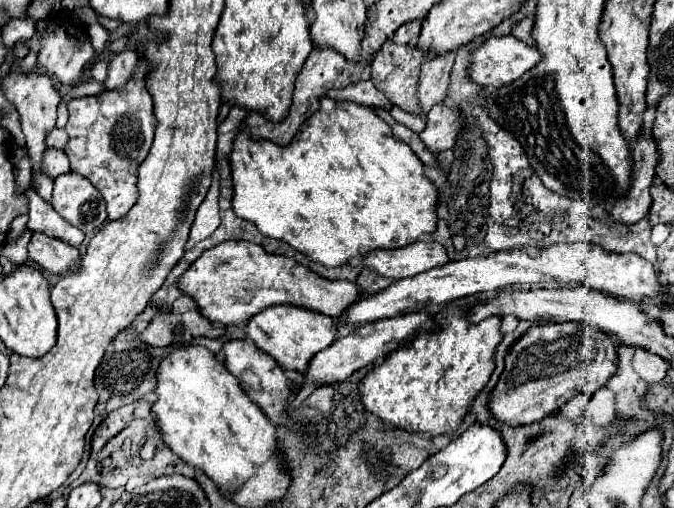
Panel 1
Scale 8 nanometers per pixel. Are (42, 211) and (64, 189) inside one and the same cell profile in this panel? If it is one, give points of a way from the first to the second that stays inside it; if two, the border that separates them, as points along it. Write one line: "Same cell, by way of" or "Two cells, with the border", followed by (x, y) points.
Two cells, with the border (50, 202), (54, 212), (57, 212), (58, 216), (62, 217), (62, 220), (67, 221), (69, 225), (73, 225), (74, 228), (86, 233), (87, 237)

